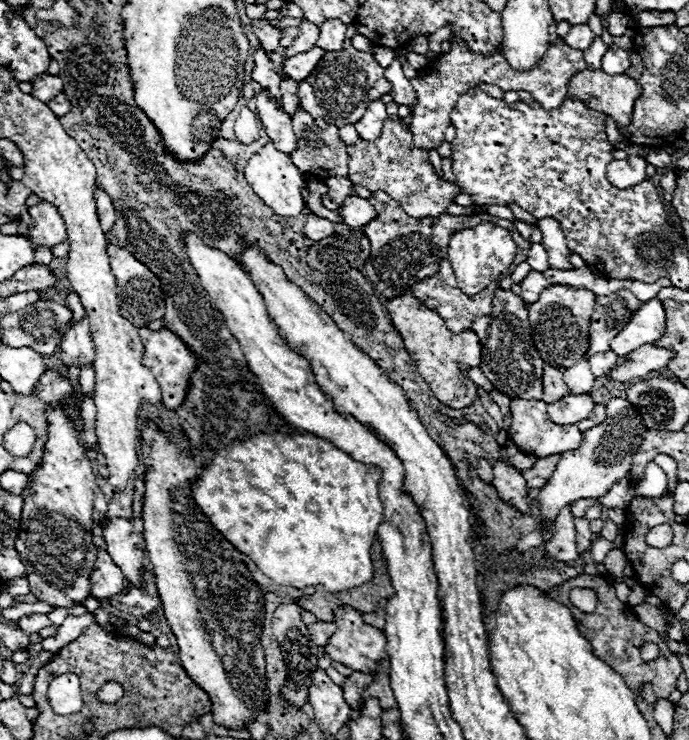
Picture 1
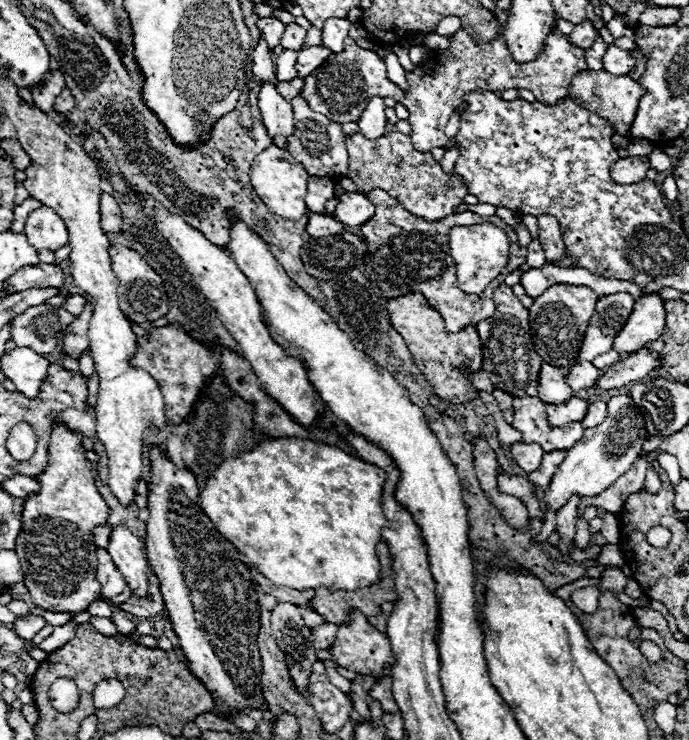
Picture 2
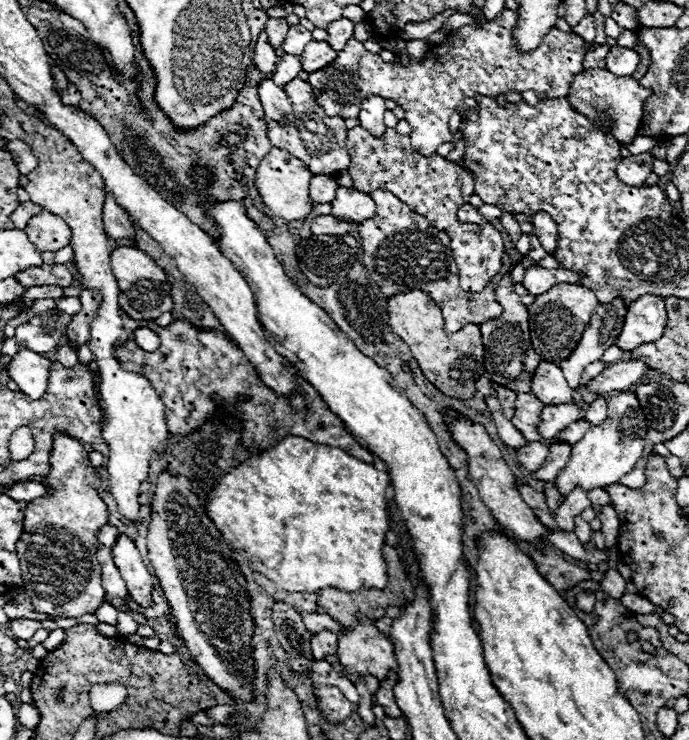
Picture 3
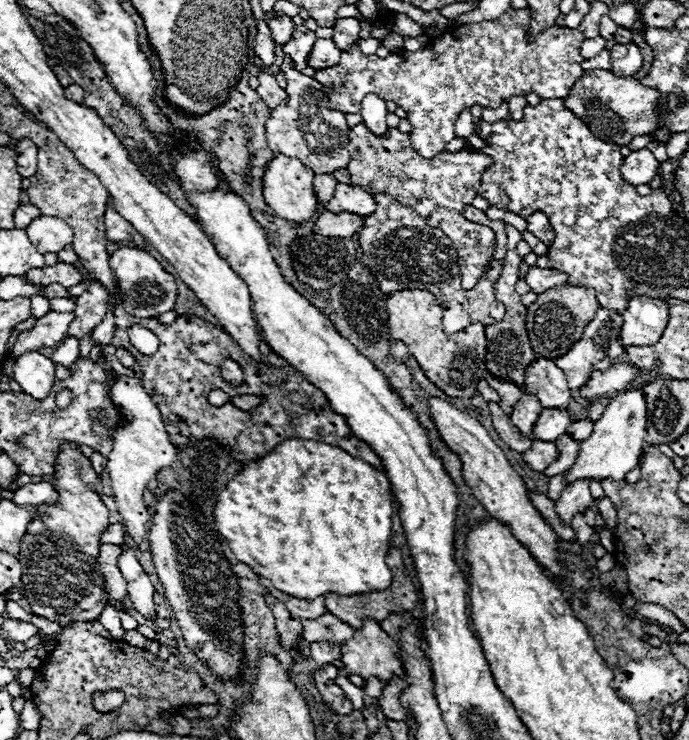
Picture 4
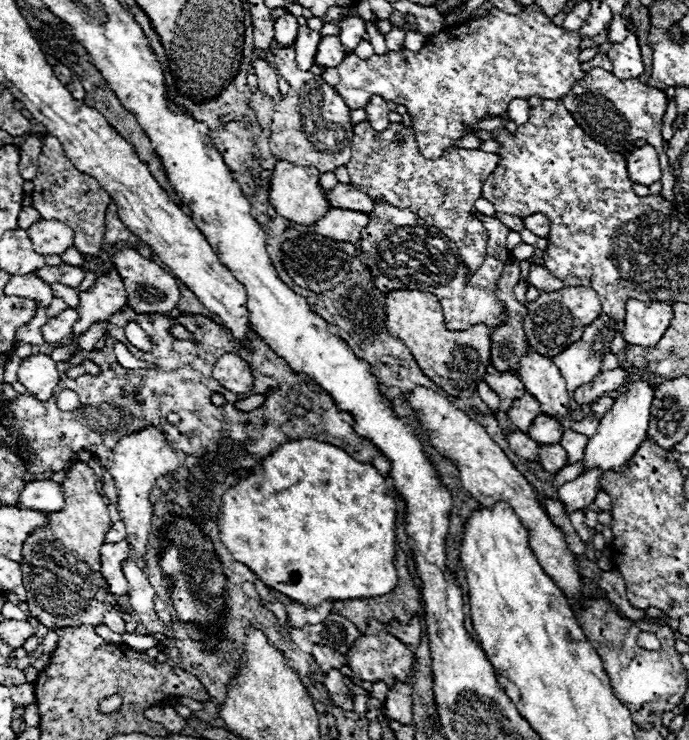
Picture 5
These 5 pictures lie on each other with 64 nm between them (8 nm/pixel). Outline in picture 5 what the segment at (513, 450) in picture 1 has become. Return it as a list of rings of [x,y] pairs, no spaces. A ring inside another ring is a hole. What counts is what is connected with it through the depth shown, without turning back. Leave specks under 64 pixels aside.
[[[560,444],[554,446],[538,446],[538,458],[540,458],[540,466],[548,472],[558,472],[566,466],[568,454],[564,452],[564,448]]]

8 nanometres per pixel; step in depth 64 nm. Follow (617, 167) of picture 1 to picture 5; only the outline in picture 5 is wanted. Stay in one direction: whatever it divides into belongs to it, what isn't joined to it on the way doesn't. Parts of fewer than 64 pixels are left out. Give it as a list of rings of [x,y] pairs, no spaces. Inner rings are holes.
[[[644,144],[644,146],[636,148],[626,158],[626,162],[628,162],[628,174],[634,182],[640,182],[644,186],[660,182],[662,166],[660,166],[656,150],[650,144]]]

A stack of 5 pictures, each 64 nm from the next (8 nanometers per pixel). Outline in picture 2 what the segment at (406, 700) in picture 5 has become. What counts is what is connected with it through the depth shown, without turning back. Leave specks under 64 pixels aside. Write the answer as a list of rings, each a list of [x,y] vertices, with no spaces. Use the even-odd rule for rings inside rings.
[[[386,670],[386,674],[376,680],[376,686],[368,694],[382,704],[382,710],[384,712],[398,712],[398,706],[394,702],[394,696],[392,696],[392,690],[390,688],[392,688],[392,676]]]

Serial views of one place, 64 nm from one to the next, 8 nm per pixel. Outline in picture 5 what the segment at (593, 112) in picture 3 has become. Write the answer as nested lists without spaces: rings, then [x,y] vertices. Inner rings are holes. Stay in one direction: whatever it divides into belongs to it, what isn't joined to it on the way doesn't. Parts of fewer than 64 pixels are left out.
[[[594,68],[584,78],[576,80],[572,92],[560,98],[574,120],[592,136],[592,140],[604,144],[612,152],[628,154],[634,150],[634,142],[642,140],[656,148],[660,160],[666,160],[666,148],[662,140],[662,122],[668,108],[668,96],[662,90],[644,86],[638,80],[620,80],[612,72]]]

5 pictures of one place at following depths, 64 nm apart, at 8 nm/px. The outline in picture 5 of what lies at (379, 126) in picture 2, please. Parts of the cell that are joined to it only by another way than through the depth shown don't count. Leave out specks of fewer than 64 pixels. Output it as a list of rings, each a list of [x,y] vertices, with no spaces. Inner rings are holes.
[[[372,96],[370,102],[364,106],[366,114],[368,114],[368,122],[372,124],[372,128],[376,128],[378,132],[382,132],[384,128],[388,128],[390,120],[388,120],[388,104],[384,98],[380,96]]]

